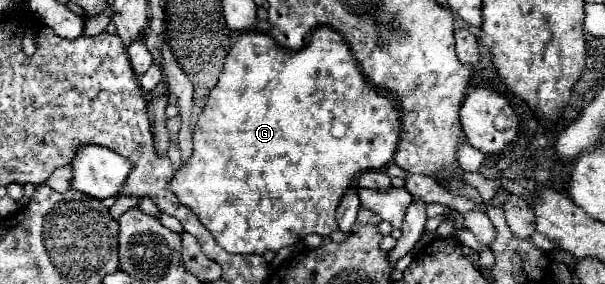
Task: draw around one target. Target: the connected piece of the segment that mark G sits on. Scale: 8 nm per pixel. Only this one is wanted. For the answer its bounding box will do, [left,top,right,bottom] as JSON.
[170,28,400,254]

